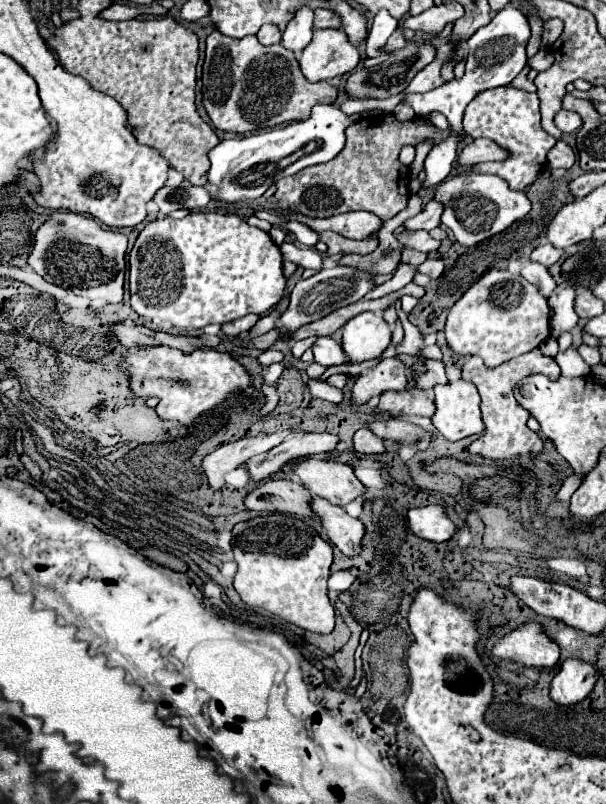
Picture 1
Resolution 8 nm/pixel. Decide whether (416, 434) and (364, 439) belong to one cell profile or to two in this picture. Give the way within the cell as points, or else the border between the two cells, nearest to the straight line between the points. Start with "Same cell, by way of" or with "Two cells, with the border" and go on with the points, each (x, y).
Two cells, with the border (366, 427), (370, 429), (372, 433), (375, 433), (378, 437), (381, 437), (384, 440)

